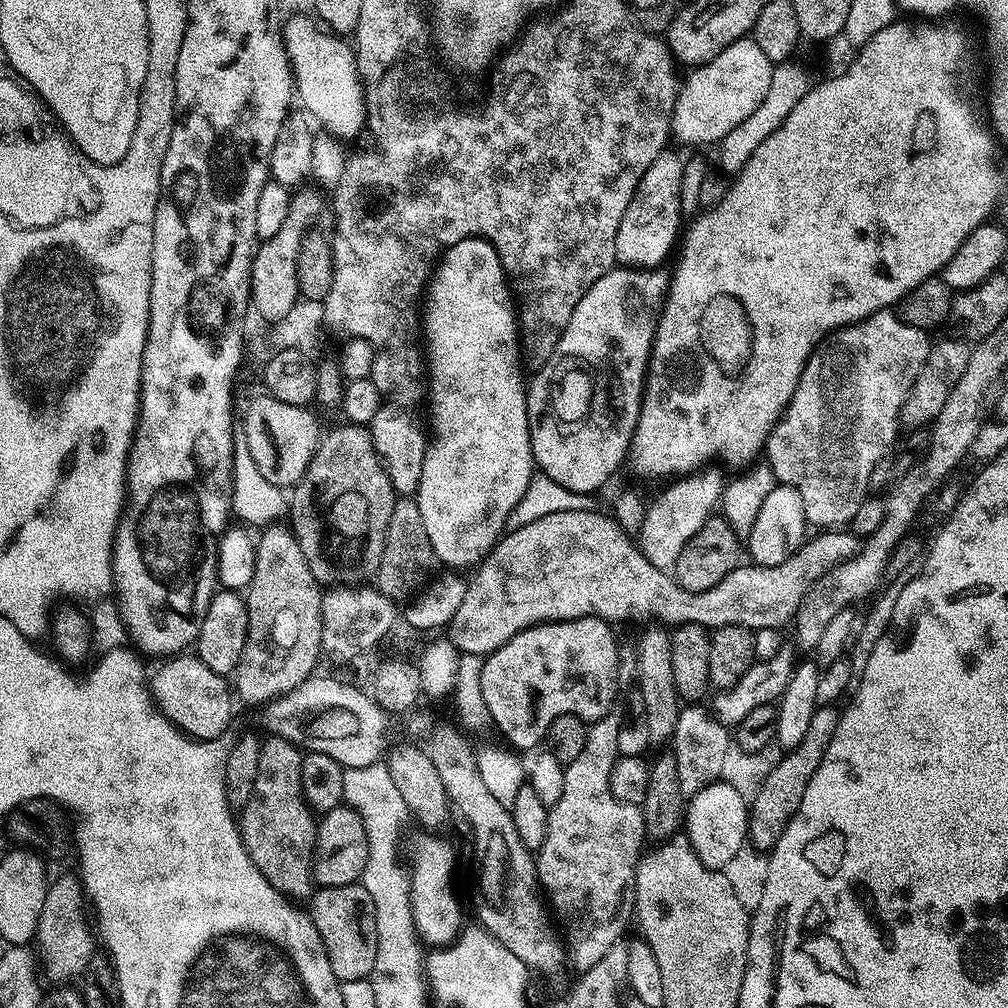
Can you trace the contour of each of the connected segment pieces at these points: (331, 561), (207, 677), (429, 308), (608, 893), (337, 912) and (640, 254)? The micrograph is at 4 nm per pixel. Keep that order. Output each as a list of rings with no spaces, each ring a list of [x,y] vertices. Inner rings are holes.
[[[344,422],[341,425],[341,428],[334,429],[329,436],[327,433],[321,439],[320,445],[316,447],[314,458],[306,470],[306,474],[302,477],[299,484],[295,485],[294,493],[296,492],[296,497],[293,500],[291,497],[290,500],[290,514],[292,510],[290,527],[294,535],[296,535],[298,546],[302,546],[302,554],[306,554],[306,562],[310,566],[314,578],[321,586],[360,586],[375,577],[378,566],[382,562],[382,550],[386,542],[386,526],[390,522],[390,510],[394,510],[394,502],[398,499],[396,493],[392,490],[392,483],[388,481],[388,476],[384,473],[384,467],[376,454],[376,448],[372,445],[371,431],[367,427],[358,424]]]
[[[176,654],[161,664],[164,665],[150,676],[155,705],[184,735],[193,740],[216,742],[232,720],[234,692],[229,681],[214,674],[214,670],[210,670],[210,666],[195,654]]]
[[[479,238],[463,240],[457,244],[447,245],[443,249],[442,255],[431,273],[426,296],[427,292],[428,301],[425,304],[423,301],[422,304],[422,336],[423,339],[424,336],[428,339],[428,348],[426,344],[426,380],[430,385],[430,404],[432,400],[432,428],[430,424],[430,439],[427,441],[422,462],[422,478],[414,498],[418,502],[418,510],[422,510],[422,523],[426,525],[426,534],[430,534],[430,546],[435,559],[439,563],[441,560],[442,563],[449,564],[447,567],[452,570],[462,570],[460,568],[468,567],[471,569],[483,561],[484,557],[492,551],[497,540],[504,535],[510,514],[514,510],[514,506],[518,506],[522,494],[526,494],[534,475],[534,461],[530,446],[530,434],[528,433],[528,393],[526,391],[526,376],[522,371],[522,341],[518,335],[518,312],[514,307],[514,293],[510,287],[510,281],[504,274],[504,267],[494,246],[487,240]]]
[[[609,711],[589,727],[582,754],[578,754],[574,762],[566,765],[562,798],[558,798],[558,802],[549,807],[546,838],[534,856],[538,883],[554,916],[556,911],[555,919],[558,924],[560,919],[560,924],[564,927],[562,940],[566,945],[566,956],[572,959],[577,973],[594,966],[594,962],[598,962],[598,958],[602,958],[602,954],[606,954],[606,950],[610,950],[610,946],[614,946],[621,939],[622,930],[618,927],[616,916],[626,886],[635,885],[636,864],[640,861],[642,849],[645,847],[644,840],[646,841],[641,805],[618,802],[618,798],[614,798],[610,790],[610,774],[614,770],[616,757],[620,755],[618,730],[622,716],[617,712]]]
[[[363,883],[346,886],[317,887],[310,897],[310,915],[318,930],[326,952],[330,958],[330,968],[342,982],[347,980],[367,980],[374,970],[374,958],[378,958],[378,922],[374,914],[374,898],[366,894]]]
[[[665,150],[662,154],[658,154],[658,158],[654,158],[654,162],[650,162],[650,170],[642,174],[642,182],[638,182],[638,190],[634,198],[630,198],[626,214],[622,214],[616,243],[616,259],[621,265],[655,269],[663,265],[660,263],[667,258],[672,243],[675,240],[677,243],[678,233],[682,228],[679,195],[684,160],[678,153],[672,151]],[[676,231],[678,231],[677,236]]]

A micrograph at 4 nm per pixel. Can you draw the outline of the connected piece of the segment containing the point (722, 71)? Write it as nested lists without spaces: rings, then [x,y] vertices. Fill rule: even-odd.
[[[751,36],[735,40],[708,64],[695,67],[679,87],[672,111],[672,133],[684,144],[713,144],[758,108],[773,78],[774,62]]]

